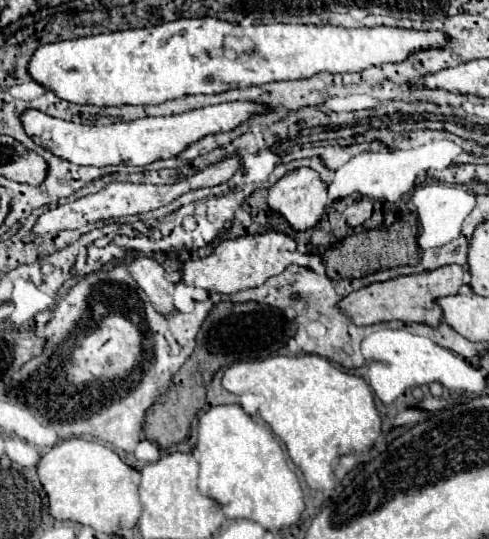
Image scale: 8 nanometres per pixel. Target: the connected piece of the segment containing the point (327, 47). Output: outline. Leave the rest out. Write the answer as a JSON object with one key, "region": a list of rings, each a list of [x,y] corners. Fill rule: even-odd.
{"region":[[[181,18],[163,22],[143,30],[123,30],[77,40],[45,44],[37,48],[29,62],[29,74],[35,82],[53,90],[59,98],[75,104],[93,106],[123,106],[123,104],[161,104],[189,94],[221,94],[233,88],[279,80],[303,80],[321,72],[345,74],[361,72],[369,66],[387,62],[403,62],[409,54],[431,48],[445,48],[449,36],[439,30],[407,30],[391,26],[375,28],[341,28],[341,26],[313,26],[313,24],[261,24],[241,28],[217,18]]]}

